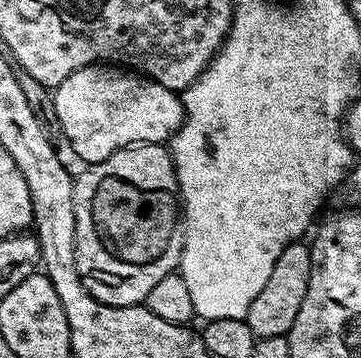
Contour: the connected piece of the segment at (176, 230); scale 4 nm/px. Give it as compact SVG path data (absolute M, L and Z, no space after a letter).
M132 144L128 148L116 150L100 162L86 164L83 169L82 173L74 176L73 188L73 206L76 211L76 268L80 273L80 278L86 289L92 294L92 298L96 298L100 302L121 308L133 304L141 305L153 286L156 286L161 278L179 267L182 258L184 228L180 223L182 211L178 195L178 175L174 169L174 160L170 156L169 147L166 144Z

